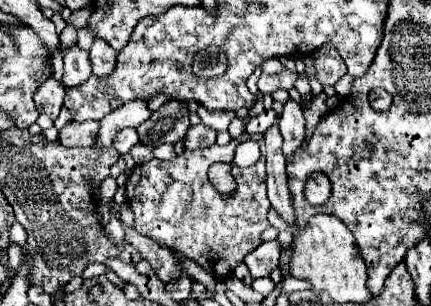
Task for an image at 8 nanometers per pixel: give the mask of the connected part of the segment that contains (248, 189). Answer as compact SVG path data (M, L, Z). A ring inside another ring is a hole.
M254 134L259 141L261 157L249 168L233 166L231 173L238 183L234 195L220 195L208 181L208 167L216 161L230 163L243 138L232 139L226 146L184 151L172 161L152 159L136 165L126 183L126 199L134 211L136 231L150 237L160 247L182 253L194 263L210 263L208 269L216 279L226 279L234 267L262 243L262 231L268 227L266 213L270 201L266 197L266 149L263 134Z

